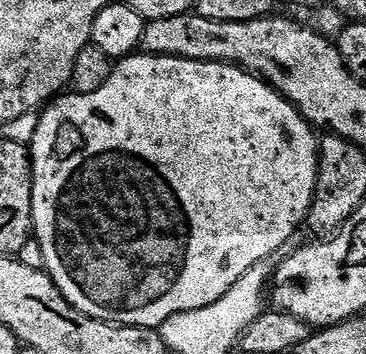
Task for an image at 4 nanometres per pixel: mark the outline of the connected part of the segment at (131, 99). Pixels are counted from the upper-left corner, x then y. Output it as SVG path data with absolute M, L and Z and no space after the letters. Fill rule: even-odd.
M134 53L125 56L114 66L111 77L107 77L107 85L103 89L95 89L95 93L65 93L60 97L54 98L51 105L46 106L40 112L35 129L35 137L31 144L31 158L33 160L33 229L32 234L39 241L43 249L44 270L55 281L59 293L67 297L75 309L87 313L87 317L92 319L102 319L105 323L120 323L122 327L152 327L160 328L167 317L175 317L175 313L183 313L187 309L203 309L203 305L211 305L251 269L259 261L269 259L271 253L281 251L284 243L297 231L297 223L306 222L309 206L313 203L313 193L317 188L317 165L319 162L319 135L316 130L288 103L275 88L269 86L263 79L258 79L250 71L245 71L242 67L235 67L232 63L200 63L190 59L180 59L170 55L147 55L144 53Z

